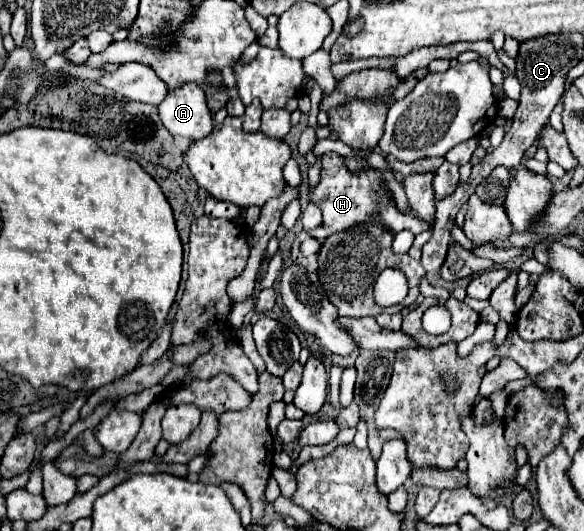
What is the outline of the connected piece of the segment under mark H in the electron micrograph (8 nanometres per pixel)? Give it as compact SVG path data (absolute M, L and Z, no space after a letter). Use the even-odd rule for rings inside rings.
M328 152L322 154L320 182L308 194L308 202L314 202L322 210L322 224L314 230L308 230L308 234L316 240L324 240L330 234L348 230L350 226L360 224L368 218L380 220L392 232L410 230L414 234L420 234L432 228L429 224L418 220L415 215L400 214L400 210L396 210L396 206L390 202L390 196L386 192L386 182L380 178L376 170L364 170L360 174L352 174L346 170L344 160L336 152L330 152L330 158L328 158Z

